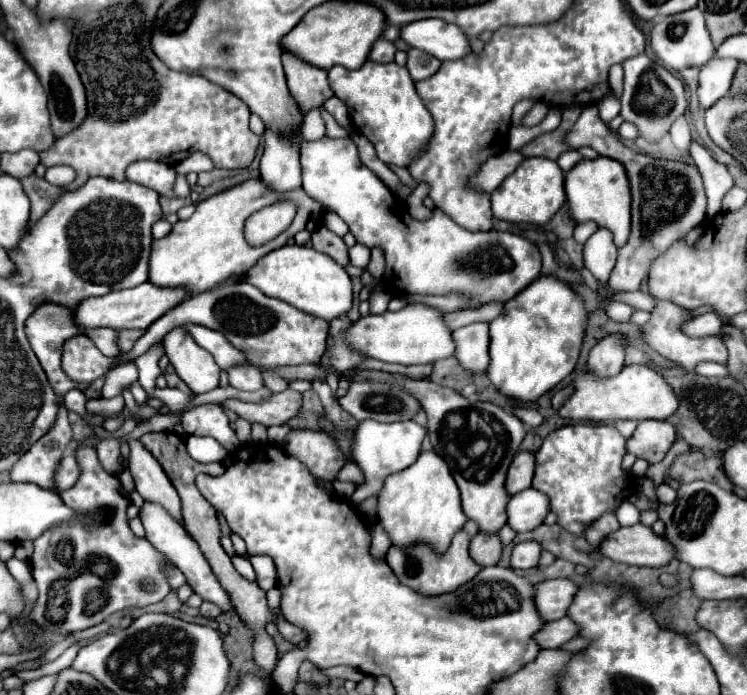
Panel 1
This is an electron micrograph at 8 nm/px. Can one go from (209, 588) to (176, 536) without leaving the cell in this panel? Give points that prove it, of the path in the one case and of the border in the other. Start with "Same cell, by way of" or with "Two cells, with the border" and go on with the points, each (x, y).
Same cell, by way of (192, 563)

